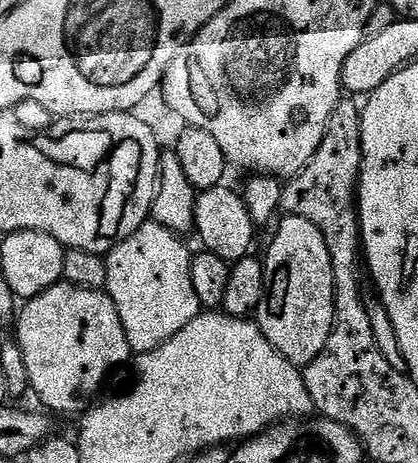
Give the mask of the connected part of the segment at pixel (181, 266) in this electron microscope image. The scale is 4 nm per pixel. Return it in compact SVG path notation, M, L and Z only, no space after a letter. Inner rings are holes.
M152 219L139 227L127 240L110 249L107 263L107 283L104 292L115 303L127 343L134 354L150 353L159 348L171 335L179 335L191 319L203 311L199 295L191 284L193 257L178 234Z

